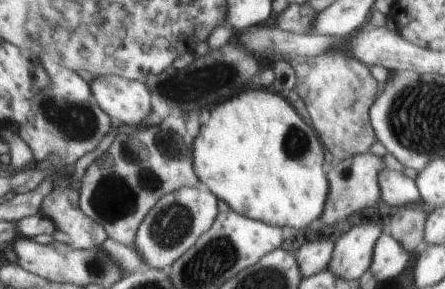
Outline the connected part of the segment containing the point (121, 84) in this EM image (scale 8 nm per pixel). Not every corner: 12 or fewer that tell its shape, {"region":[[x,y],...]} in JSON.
{"region":[[89,77],[97,106],[137,125],[153,109],[142,79]]}

